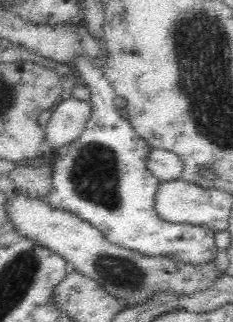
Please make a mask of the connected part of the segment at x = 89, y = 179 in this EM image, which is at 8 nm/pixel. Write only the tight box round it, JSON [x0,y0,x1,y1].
[41,54,217,265]

